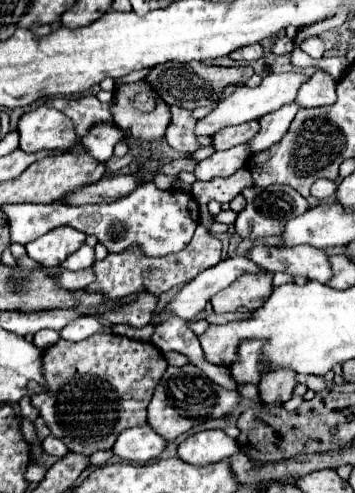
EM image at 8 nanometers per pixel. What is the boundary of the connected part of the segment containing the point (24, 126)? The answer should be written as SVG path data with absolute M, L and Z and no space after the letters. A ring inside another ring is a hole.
M46 105L24 113L18 121L20 149L36 153L40 149L72 149L78 143L74 127L66 115Z

